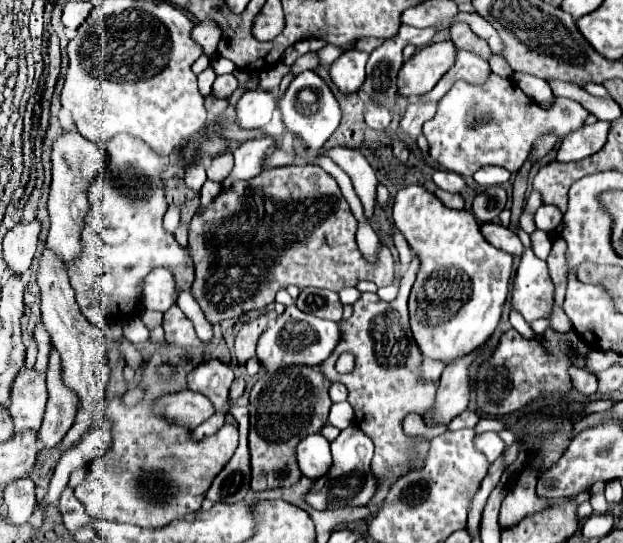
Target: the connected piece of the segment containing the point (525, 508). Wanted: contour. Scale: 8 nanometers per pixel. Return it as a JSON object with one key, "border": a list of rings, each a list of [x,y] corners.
{"border":[[[528,467],[524,473],[520,473],[518,485],[506,495],[500,509],[500,527],[516,525],[522,517],[546,509],[552,503],[564,503],[569,497],[556,499],[540,499],[536,495],[536,469]]]}

